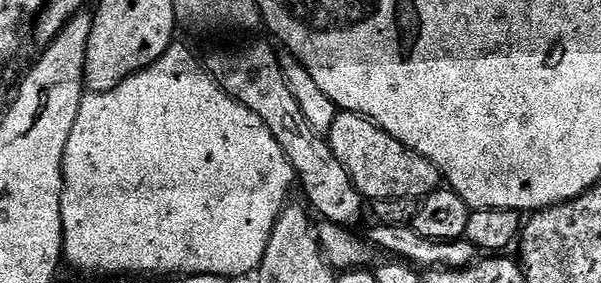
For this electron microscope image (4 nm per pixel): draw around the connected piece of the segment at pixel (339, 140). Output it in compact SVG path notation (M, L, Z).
M339 110L328 132L330 148L336 153L340 165L348 169L348 177L354 188L367 200L408 199L421 201L439 190L438 167L432 165L420 153L409 151L396 137L378 126L373 119L366 119L351 111Z

